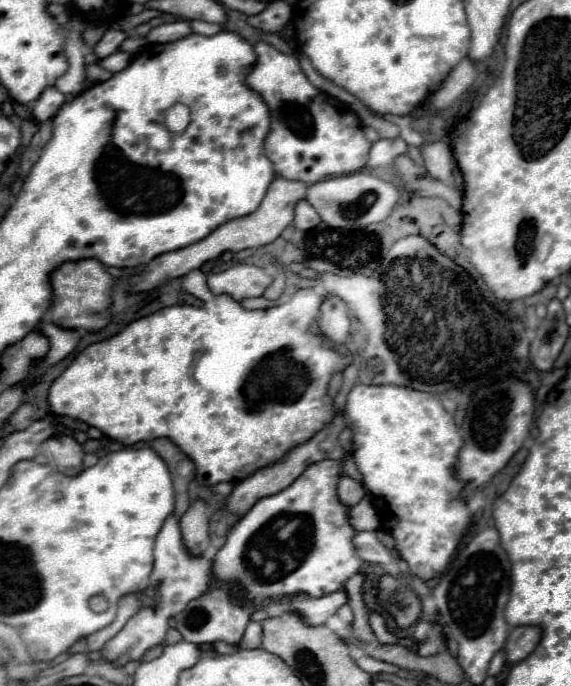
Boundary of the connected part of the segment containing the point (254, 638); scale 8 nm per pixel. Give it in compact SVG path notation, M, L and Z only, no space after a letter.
M251 621L245 629L245 635L239 643L241 649L257 649L261 645L261 623L257 621Z

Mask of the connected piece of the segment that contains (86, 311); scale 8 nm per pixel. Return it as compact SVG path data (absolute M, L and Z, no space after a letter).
M97 259L83 261L67 261L53 269L51 273L51 289L53 303L51 315L53 323L65 329L103 329L109 323L109 307L111 307L111 291L113 279L105 271L105 265Z

